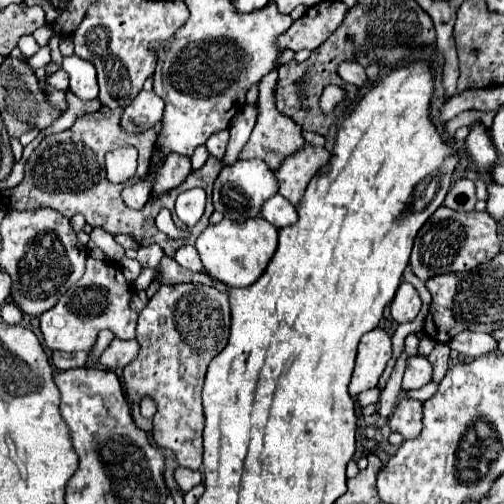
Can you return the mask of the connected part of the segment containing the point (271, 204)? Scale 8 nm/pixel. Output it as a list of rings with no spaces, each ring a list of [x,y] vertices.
[[[273,195],[261,205],[261,217],[275,227],[285,227],[297,221],[297,211],[285,197]]]

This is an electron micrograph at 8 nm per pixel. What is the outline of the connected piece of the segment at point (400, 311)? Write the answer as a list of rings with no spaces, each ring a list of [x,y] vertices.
[[[401,283],[395,299],[391,301],[391,317],[397,323],[407,323],[413,321],[417,317],[421,309],[421,299],[419,293],[415,291],[415,287],[411,283]]]

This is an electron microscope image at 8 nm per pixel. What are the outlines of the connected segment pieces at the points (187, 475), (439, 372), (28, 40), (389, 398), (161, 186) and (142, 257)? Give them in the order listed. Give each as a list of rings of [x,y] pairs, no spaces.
[[[177,467],[175,473],[173,473],[173,477],[175,477],[177,485],[179,485],[183,491],[189,491],[189,489],[193,489],[195,485],[199,485],[199,483],[203,481],[201,471],[193,471],[193,473],[191,473],[191,471],[183,469],[183,467]]]
[[[437,343],[435,349],[429,353],[429,363],[433,365],[433,383],[439,383],[447,371],[447,363],[449,363],[449,345],[445,343]]]
[[[33,35],[21,37],[21,39],[19,39],[19,45],[17,45],[17,47],[23,51],[23,55],[25,55],[25,57],[31,57],[31,55],[35,55],[35,53],[39,51],[39,45],[37,45],[37,41],[33,39]]]
[[[403,349],[403,353],[395,361],[395,367],[393,367],[393,373],[391,373],[391,377],[387,381],[387,387],[381,391],[381,397],[379,397],[379,415],[383,415],[383,417],[389,417],[393,413],[393,407],[397,405],[397,397],[401,393],[401,377],[403,377],[403,371],[405,371],[407,357],[409,355]]]
[[[169,155],[169,159],[165,159],[165,163],[161,163],[159,169],[151,167],[151,171],[159,171],[157,183],[153,185],[153,197],[159,197],[179,187],[187,179],[187,175],[191,173],[191,161],[183,155]]]
[[[152,244],[150,246],[141,246],[137,250],[136,259],[142,265],[143,268],[151,267],[155,268],[159,265],[161,259],[165,256],[161,247],[157,244]]]

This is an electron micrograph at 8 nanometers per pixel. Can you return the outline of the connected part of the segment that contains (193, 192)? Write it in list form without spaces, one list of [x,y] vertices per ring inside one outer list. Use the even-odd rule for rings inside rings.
[[[189,189],[177,197],[175,203],[177,217],[183,221],[197,221],[205,211],[205,191],[203,189]]]

